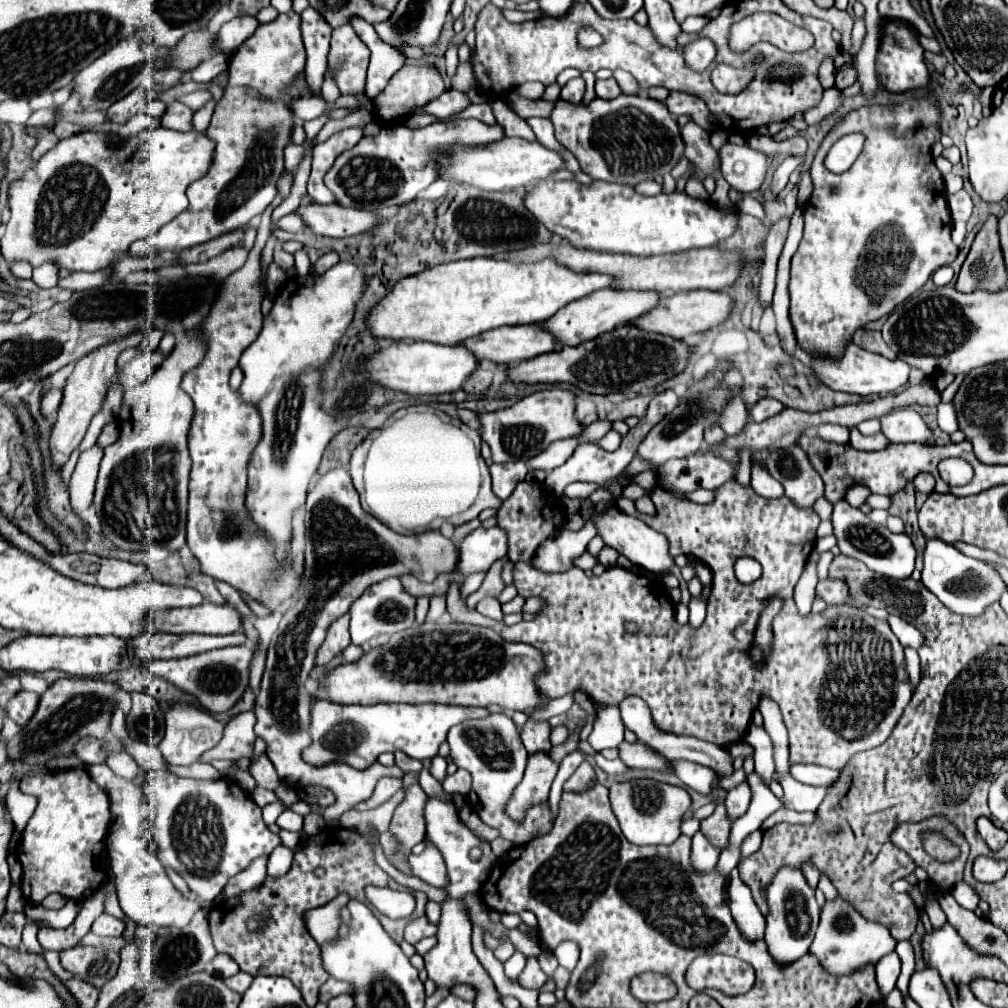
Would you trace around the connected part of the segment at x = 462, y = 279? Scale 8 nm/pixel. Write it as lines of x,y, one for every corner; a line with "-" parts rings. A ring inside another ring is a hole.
469,258
401,278
395,282
391,294
385,294
369,308
365,324
375,338
425,340
455,346
499,326
541,324
575,298
609,286
611,278
603,274
575,274
555,260
515,264
491,258

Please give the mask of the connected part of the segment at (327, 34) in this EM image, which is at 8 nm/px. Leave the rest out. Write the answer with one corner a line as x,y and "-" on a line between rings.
311,6
301,14
303,24
303,44
307,50
307,64
305,64
305,78
311,90
319,92
323,74
327,70
327,54
329,54
329,42
331,42
331,26
327,20
317,14

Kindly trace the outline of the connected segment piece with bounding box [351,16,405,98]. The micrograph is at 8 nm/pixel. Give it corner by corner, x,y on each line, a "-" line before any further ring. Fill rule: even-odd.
353,16
351,26
359,34
359,38
367,44
367,48
371,50
371,64
367,70
365,92
369,98
375,98
375,94
379,94
379,90
383,90
387,86
391,76
405,64
405,56
399,50
395,50
391,44
383,42
375,34
373,26
369,22
365,22
363,18

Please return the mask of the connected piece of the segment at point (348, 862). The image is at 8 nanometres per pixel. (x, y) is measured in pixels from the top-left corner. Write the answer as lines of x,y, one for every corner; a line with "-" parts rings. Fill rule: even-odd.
325,826
315,836
307,836
307,840
295,852
291,870
285,876
267,876
259,888
241,892
239,896
225,900
221,908
211,910
209,930
215,950
229,954
239,964
239,968
243,972
249,972
251,976
275,974
289,978
301,990
307,1006
315,1006
319,1002
319,988
325,984
329,974
325,972
321,962
321,948
305,928
305,912
327,904
341,892
347,892
351,898
357,898
369,906
369,900
363,892
367,884
379,884
393,890
409,890
405,886
399,886
377,866
373,854
375,838
377,832
359,834
341,826
-
317,866
325,868
323,878
317,878
313,874
-
259,912
271,914
267,926
263,932
249,932
247,918

